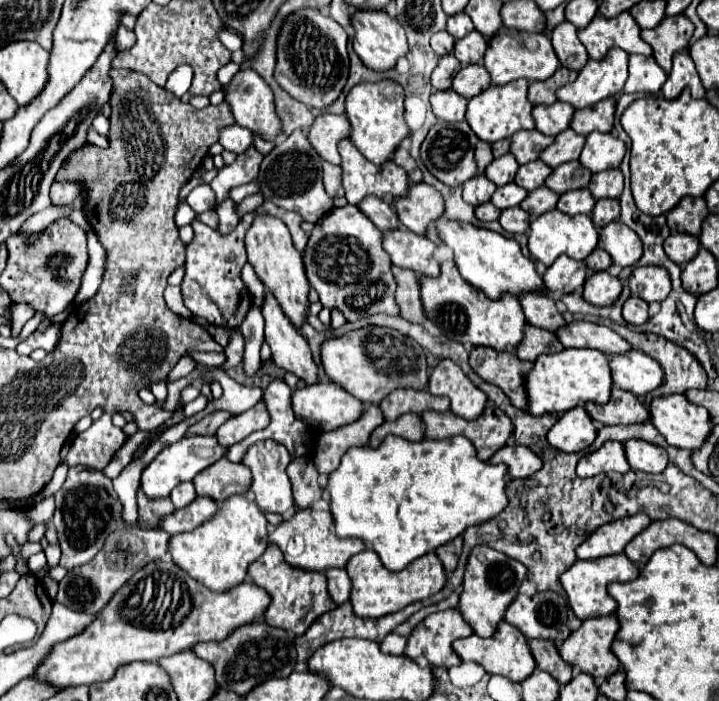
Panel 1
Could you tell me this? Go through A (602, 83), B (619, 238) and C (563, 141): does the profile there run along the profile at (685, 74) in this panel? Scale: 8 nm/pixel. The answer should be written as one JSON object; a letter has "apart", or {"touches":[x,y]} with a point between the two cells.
{"A":"apart","B":"apart","C":"apart"}

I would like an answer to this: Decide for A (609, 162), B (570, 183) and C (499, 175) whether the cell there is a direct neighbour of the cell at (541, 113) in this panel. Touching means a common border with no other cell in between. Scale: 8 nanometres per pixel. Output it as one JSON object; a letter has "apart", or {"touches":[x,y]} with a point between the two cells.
{"A":"apart","B":"apart","C":"apart"}

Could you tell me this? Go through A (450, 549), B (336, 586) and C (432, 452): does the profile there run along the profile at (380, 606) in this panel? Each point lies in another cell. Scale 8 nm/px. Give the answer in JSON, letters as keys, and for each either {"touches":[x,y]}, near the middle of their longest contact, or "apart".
{"A":{"touches":[441,563]},"B":{"touches":[350,582]},"C":{"touches":[395,570]}}

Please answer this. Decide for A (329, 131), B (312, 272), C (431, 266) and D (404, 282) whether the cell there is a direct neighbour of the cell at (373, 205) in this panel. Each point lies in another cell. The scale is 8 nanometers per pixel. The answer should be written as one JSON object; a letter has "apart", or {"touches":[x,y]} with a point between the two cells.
{"A":"apart","B":{"touches":[368,218]},"C":{"touches":[391,229]},"D":"apart"}

